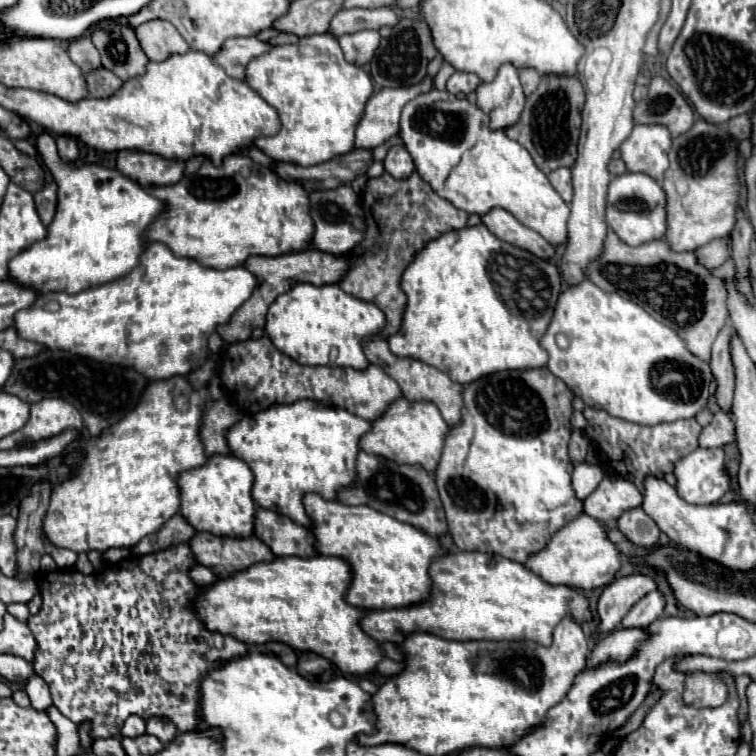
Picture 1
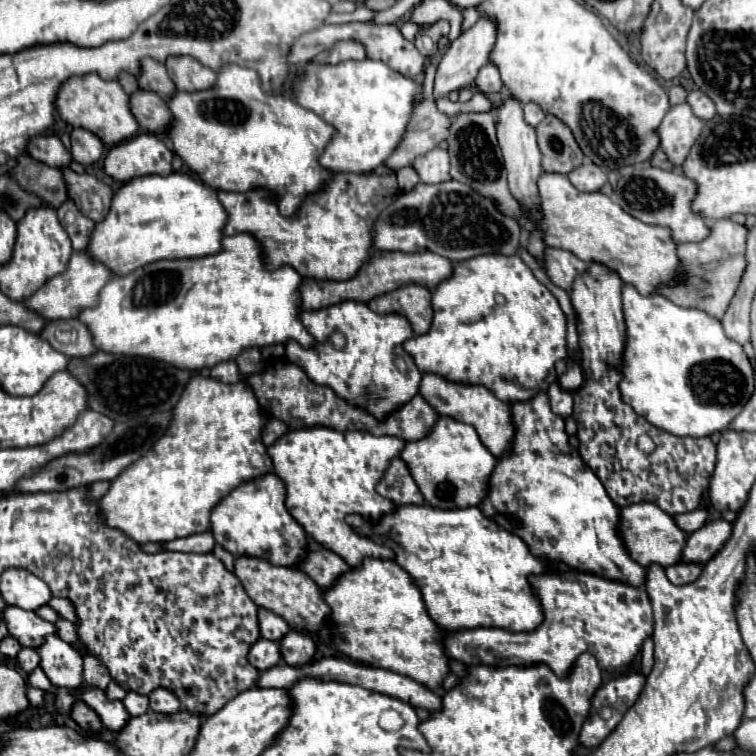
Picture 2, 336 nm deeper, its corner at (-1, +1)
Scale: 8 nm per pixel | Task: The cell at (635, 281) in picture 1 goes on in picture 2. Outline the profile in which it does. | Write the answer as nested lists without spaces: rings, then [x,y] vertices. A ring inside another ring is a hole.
[[[730,219],[712,221],[710,225],[712,233],[704,241],[678,245],[678,257],[682,261],[682,273],[686,273],[686,279],[676,287],[660,287],[658,293],[668,297],[672,303],[680,307],[696,307],[720,319],[728,309],[746,269],[744,253],[746,253],[748,229],[746,225],[734,223]]]

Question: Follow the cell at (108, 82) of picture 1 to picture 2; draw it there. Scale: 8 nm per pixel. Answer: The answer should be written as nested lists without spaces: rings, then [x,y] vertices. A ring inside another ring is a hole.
[[[138,91],[130,95],[130,107],[140,127],[148,133],[166,133],[172,125],[172,111],[168,103],[152,91]]]

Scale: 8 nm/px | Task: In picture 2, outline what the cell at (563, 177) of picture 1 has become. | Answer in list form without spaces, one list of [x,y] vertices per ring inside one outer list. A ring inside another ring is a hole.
[[[584,163],[568,173],[568,179],[578,191],[600,191],[606,183],[606,173],[594,163]]]

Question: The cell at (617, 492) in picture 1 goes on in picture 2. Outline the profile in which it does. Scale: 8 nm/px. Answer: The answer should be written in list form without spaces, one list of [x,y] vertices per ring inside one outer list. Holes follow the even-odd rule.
[[[698,507],[698,509],[690,511],[690,513],[674,515],[674,519],[676,519],[678,527],[680,527],[680,529],[684,529],[686,533],[694,533],[696,529],[700,529],[700,527],[704,525],[706,517],[708,517],[708,509],[706,509],[706,507]]]

